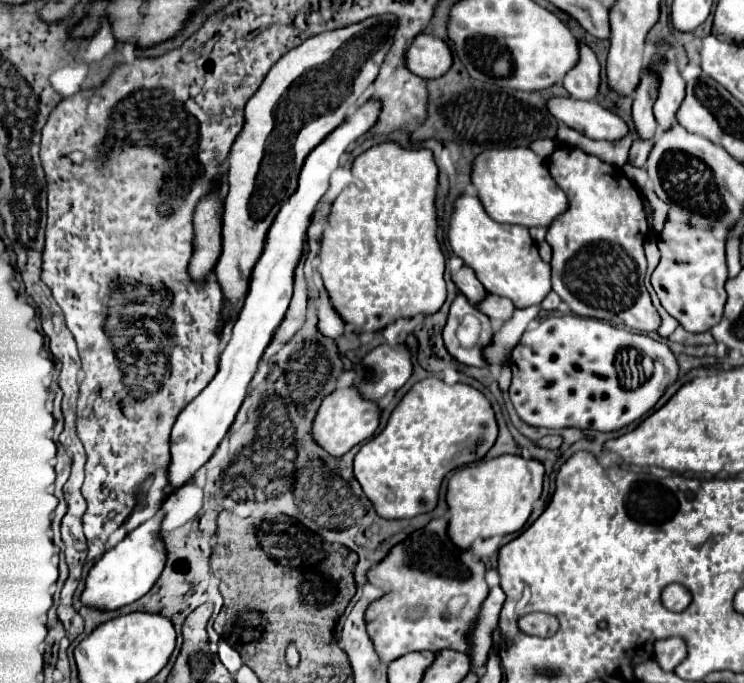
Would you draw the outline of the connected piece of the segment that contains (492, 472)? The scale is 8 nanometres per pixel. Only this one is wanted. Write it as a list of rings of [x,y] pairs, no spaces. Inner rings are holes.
[[[502,455],[492,461],[472,463],[456,471],[448,481],[448,537],[460,549],[468,549],[476,537],[490,539],[496,535],[510,535],[524,527],[532,513],[532,503],[542,493],[544,465],[536,459],[522,459],[520,455]]]

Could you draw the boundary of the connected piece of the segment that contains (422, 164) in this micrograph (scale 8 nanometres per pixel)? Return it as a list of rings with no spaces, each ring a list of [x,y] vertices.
[[[382,143],[354,159],[352,183],[332,203],[318,265],[332,307],[354,333],[380,331],[402,317],[432,315],[444,305],[444,255],[436,241],[436,185],[438,167],[428,149],[400,149],[396,143]]]

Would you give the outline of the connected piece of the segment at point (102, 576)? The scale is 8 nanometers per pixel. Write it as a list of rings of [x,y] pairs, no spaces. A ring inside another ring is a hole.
[[[160,509],[152,519],[136,527],[132,533],[128,533],[116,547],[108,549],[100,561],[90,569],[86,579],[86,589],[82,593],[82,603],[96,609],[118,609],[124,607],[136,599],[140,599],[144,593],[152,589],[156,579],[160,577],[164,563],[166,563],[166,549],[156,547],[160,541],[164,511]]]

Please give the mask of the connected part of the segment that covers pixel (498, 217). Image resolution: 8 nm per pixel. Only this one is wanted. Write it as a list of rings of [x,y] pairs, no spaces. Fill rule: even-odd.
[[[494,147],[494,149],[482,151],[472,161],[470,179],[478,191],[478,199],[484,211],[498,223],[512,223],[512,225],[524,225],[524,227],[540,227],[540,225],[548,227],[552,219],[566,209],[564,191],[550,177],[546,161],[540,159],[530,147]]]

